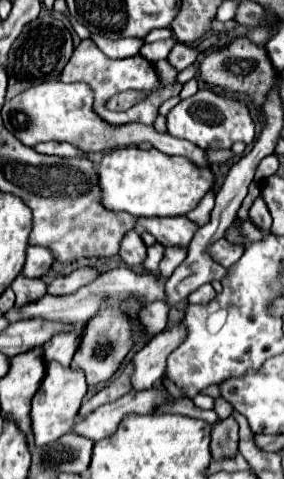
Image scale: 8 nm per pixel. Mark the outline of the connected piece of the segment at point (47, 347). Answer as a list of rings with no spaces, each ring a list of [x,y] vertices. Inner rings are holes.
[[[77,331],[69,333],[57,333],[43,345],[43,357],[45,361],[59,361],[61,365],[69,365],[75,351],[77,351],[77,341],[79,335]]]

